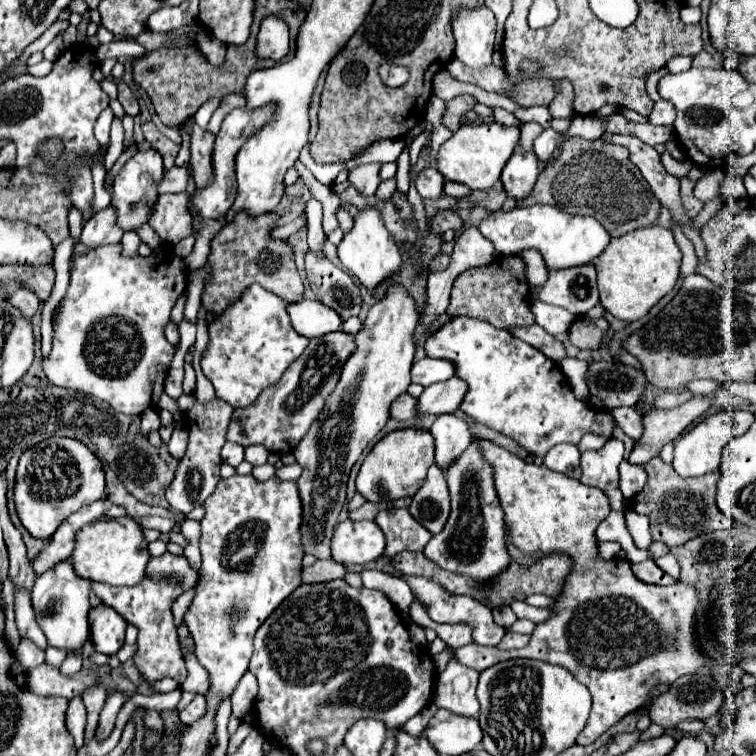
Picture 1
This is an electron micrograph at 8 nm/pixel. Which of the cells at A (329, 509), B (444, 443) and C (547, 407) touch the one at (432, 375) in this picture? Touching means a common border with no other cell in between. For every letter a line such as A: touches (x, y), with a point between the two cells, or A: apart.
A: touches (410, 371)
B: apart
C: touches (445, 358)

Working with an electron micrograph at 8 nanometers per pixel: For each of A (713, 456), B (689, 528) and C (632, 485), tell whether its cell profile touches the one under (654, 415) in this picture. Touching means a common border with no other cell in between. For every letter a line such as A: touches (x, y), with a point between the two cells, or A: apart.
A: touches (690, 426)
B: touches (649, 459)
C: touches (634, 464)

